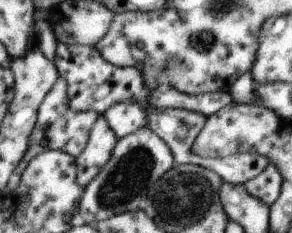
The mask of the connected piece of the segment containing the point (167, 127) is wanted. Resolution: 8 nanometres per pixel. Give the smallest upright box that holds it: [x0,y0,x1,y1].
[53,43,269,185]

